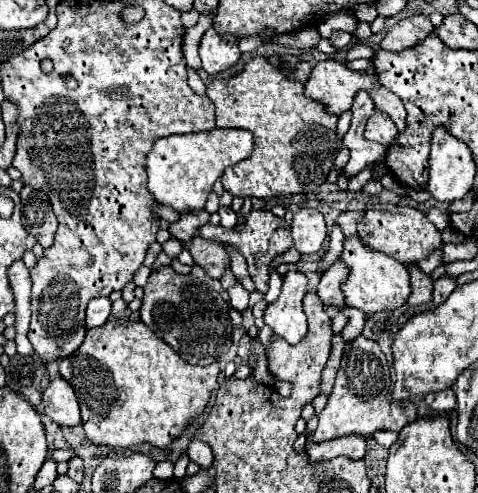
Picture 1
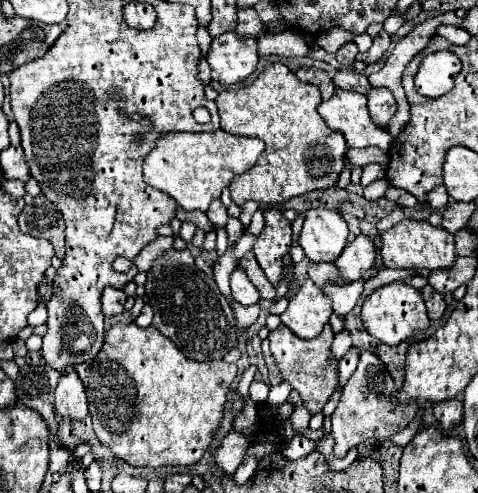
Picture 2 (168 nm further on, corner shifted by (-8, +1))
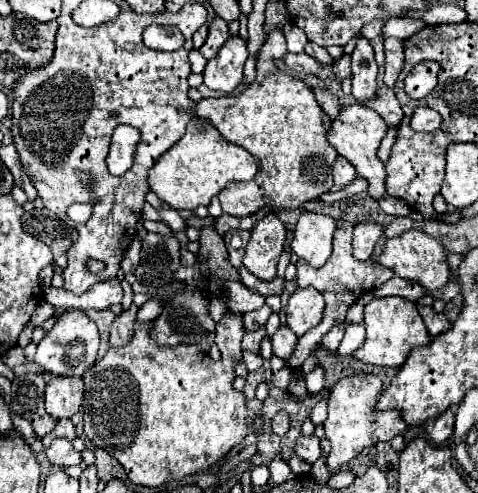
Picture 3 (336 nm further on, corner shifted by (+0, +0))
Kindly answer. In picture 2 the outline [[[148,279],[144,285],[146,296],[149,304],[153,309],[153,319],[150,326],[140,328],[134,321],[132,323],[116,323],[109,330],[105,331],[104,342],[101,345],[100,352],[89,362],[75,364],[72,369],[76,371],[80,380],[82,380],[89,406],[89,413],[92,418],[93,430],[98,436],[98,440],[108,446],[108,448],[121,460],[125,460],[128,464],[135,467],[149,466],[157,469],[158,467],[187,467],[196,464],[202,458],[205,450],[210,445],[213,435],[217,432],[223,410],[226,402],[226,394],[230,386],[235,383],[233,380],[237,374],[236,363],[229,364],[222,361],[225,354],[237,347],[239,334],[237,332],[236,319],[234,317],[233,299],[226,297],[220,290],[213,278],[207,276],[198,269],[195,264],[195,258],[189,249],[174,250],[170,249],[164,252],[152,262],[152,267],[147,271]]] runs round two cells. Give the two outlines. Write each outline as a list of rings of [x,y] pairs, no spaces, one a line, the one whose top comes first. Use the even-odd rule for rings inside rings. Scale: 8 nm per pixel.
[[[189,249],[164,252],[152,262],[152,267],[147,271],[148,279],[144,285],[149,304],[153,309],[151,326],[172,340],[183,354],[193,360],[216,360],[222,361],[225,354],[237,347],[239,334],[237,332],[236,319],[234,317],[233,299],[226,297],[220,290],[213,278],[207,276],[198,269],[195,258]]]
[[[116,323],[105,331],[100,352],[89,362],[72,367],[82,380],[98,440],[121,460],[135,467],[187,467],[196,464],[217,432],[226,394],[237,374],[236,363],[197,361],[186,357],[176,344],[151,325],[140,328],[132,323]]]

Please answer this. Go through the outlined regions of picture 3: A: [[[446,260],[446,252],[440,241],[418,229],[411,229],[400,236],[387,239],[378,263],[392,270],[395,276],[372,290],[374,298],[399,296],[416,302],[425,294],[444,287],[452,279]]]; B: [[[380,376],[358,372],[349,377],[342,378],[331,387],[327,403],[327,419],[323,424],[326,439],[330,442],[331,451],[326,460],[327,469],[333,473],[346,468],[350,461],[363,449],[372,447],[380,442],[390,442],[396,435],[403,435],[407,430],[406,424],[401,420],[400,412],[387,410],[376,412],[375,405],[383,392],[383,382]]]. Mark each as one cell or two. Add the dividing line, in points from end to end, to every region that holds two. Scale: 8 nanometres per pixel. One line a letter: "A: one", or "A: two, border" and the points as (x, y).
A: two, border (395, 276), (397, 275), (419, 283), (428, 292)
B: one

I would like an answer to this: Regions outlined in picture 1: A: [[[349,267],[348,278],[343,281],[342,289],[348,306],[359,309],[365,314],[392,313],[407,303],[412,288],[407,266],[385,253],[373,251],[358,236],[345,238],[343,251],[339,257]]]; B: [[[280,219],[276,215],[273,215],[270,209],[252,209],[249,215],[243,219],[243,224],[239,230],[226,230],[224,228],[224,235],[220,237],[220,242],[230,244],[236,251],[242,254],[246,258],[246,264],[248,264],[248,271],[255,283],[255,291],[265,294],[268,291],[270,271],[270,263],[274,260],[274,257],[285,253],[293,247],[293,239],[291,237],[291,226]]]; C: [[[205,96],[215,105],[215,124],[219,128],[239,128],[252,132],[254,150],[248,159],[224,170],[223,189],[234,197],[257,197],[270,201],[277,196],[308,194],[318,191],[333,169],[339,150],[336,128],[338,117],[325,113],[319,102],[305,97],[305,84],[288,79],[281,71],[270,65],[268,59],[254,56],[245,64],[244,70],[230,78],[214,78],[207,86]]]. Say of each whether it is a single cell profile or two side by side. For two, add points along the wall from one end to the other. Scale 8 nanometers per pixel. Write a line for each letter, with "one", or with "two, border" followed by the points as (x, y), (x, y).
A: one
B: one
C: one

